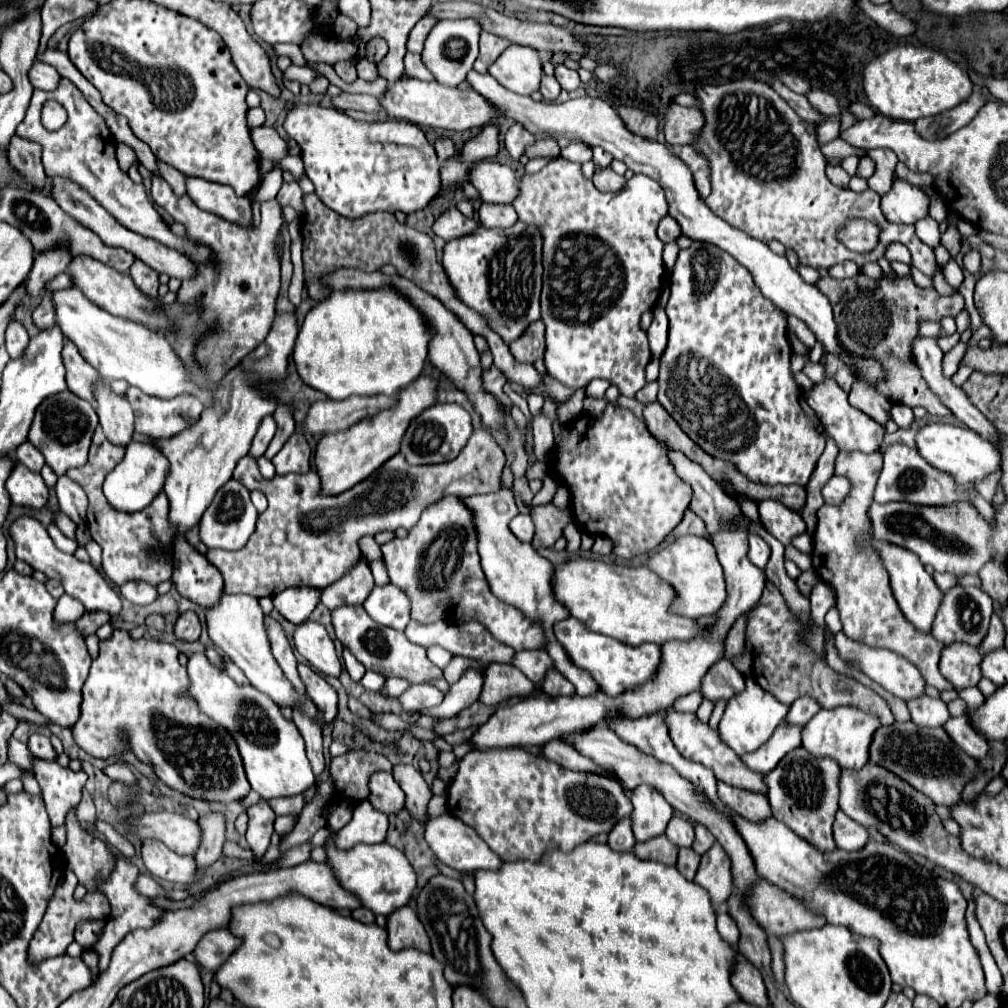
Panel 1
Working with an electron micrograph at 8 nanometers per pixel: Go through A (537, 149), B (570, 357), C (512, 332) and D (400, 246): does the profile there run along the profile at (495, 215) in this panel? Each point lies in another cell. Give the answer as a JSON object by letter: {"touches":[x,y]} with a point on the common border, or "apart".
{"A":"apart","B":{"touches":[515,210]},"C":{"touches":[499,228]},"D":"apart"}

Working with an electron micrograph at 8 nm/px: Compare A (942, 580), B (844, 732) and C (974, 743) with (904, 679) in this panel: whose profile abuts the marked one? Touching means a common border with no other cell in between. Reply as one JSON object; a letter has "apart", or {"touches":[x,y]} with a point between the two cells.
{"A":"apart","B":"apart","C":"apart"}

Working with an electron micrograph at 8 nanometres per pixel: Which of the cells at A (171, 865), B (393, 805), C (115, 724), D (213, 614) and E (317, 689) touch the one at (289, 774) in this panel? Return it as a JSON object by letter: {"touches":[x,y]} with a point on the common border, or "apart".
{"A":"apart","B":"apart","C":{"touches":[220,725]},"D":{"touches":[265,694]},"E":"apart"}

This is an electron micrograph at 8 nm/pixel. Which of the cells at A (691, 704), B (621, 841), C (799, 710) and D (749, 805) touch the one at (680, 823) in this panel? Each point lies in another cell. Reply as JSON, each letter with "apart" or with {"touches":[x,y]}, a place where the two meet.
{"A":"apart","B":"apart","C":"apart","D":"apart"}

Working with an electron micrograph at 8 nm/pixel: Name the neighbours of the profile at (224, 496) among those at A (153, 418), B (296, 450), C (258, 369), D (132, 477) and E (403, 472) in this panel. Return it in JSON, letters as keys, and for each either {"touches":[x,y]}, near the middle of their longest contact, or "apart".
{"A":"apart","B":"apart","C":{"touches":[212,500]},"D":"apart","E":{"touches":[243,545]}}

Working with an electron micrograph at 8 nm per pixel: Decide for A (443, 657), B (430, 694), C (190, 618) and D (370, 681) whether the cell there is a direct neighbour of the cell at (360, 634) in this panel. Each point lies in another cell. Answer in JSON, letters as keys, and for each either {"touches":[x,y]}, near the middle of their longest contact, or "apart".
{"A":{"touches":[431,660]},"B":{"touches":[420,683]},"C":"apart","D":{"touches":[376,672]}}

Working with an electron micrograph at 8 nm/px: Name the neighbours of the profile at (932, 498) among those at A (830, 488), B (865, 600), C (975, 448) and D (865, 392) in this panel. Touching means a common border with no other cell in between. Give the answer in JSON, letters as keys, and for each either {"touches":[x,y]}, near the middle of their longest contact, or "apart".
{"A":"apart","B":{"touches":[878,478]},"C":{"touches":[942,470]},"D":"apart"}

